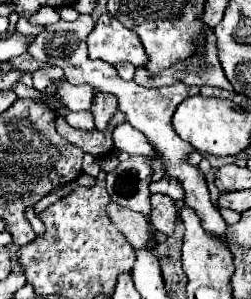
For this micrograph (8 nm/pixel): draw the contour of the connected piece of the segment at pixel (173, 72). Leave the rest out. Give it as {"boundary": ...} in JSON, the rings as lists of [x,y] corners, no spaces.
{"boundary":[[[209,33],[209,41],[205,43],[205,57],[201,57],[201,61],[197,61],[195,57],[195,63],[189,65],[189,59],[183,63],[179,61],[177,65],[165,69],[165,71],[159,71],[157,75],[149,73],[145,67],[137,67],[135,69],[135,77],[137,77],[137,83],[139,85],[145,85],[145,87],[165,87],[165,85],[173,85],[177,81],[185,81],[187,85],[197,85],[197,87],[203,87],[203,85],[211,85],[211,87],[221,87],[221,89],[227,89],[227,91],[233,91],[231,83],[227,81],[223,69],[221,69],[221,63],[217,61],[217,43],[215,43],[215,33]]]}

